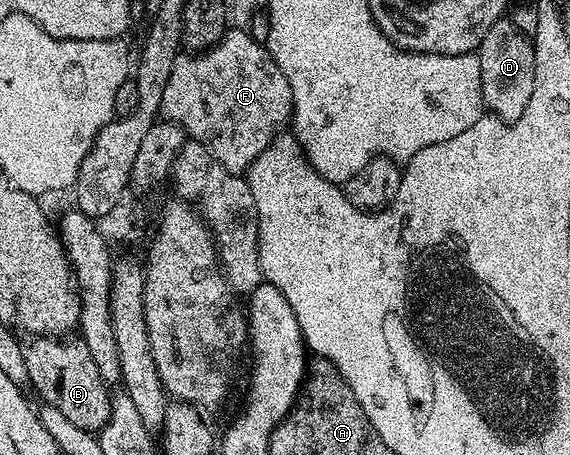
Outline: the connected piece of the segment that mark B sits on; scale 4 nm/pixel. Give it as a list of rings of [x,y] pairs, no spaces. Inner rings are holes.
[[[35,335],[27,340],[30,341],[25,341],[22,349],[24,366],[28,366],[29,383],[42,388],[41,399],[60,410],[60,414],[64,414],[64,418],[69,418],[75,426],[80,426],[80,430],[95,434],[101,432],[110,417],[112,392],[88,346],[84,346],[80,338],[62,338],[56,342],[55,337]],[[46,348],[50,348],[47,356]]]

